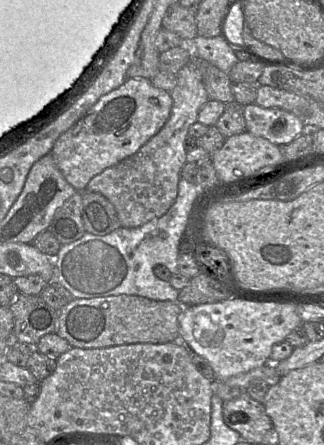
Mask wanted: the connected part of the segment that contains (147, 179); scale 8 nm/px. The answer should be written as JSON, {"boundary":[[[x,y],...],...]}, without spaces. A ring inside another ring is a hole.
{"boundary":[[[192,59],[179,71],[177,84],[170,94],[173,106],[163,128],[137,153],[105,169],[86,186],[85,191],[100,193],[113,204],[123,228],[140,227],[163,216],[176,200],[180,171],[187,163],[186,138],[190,127],[197,122],[201,108],[209,100],[196,59]]]}

